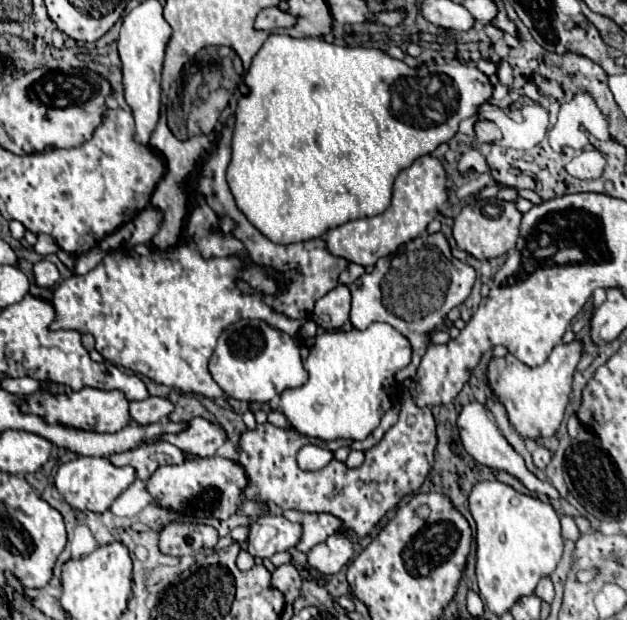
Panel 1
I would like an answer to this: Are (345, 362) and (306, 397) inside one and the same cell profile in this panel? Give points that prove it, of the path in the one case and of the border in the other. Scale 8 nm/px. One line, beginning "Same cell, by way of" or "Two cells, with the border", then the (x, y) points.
Same cell, by way of (323, 379)

